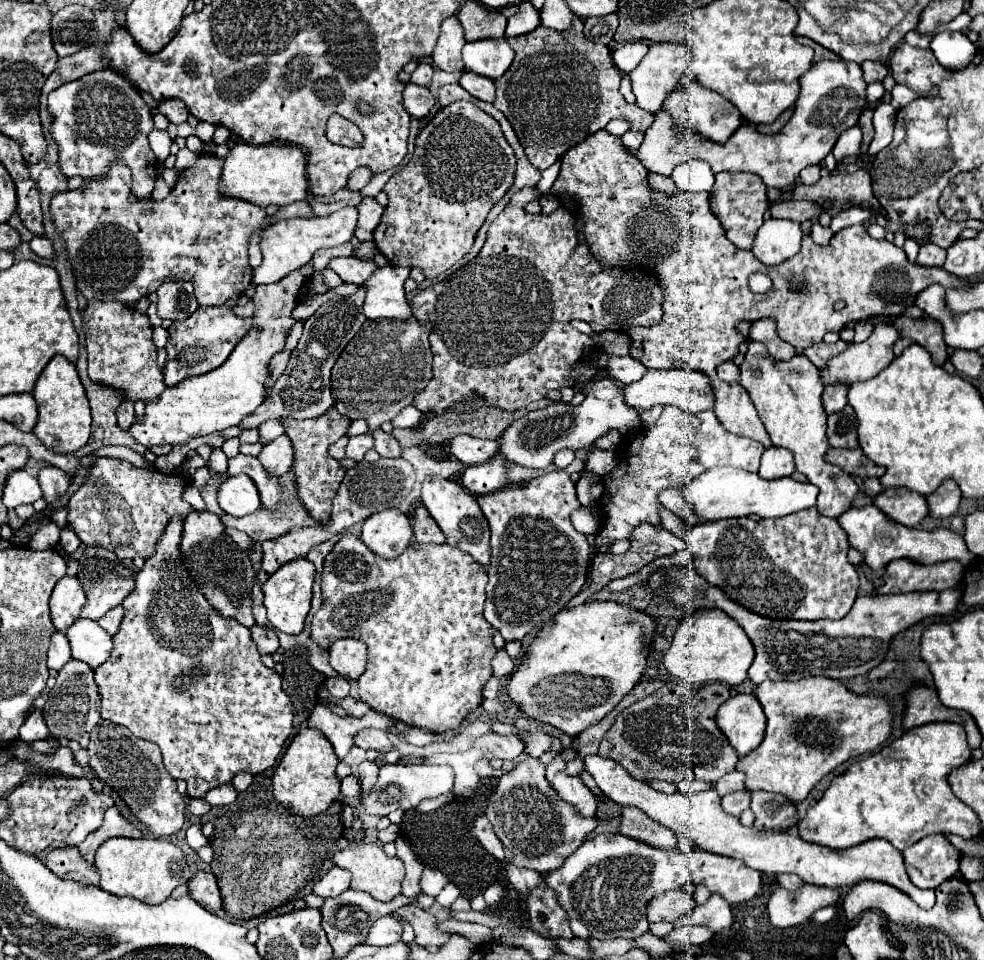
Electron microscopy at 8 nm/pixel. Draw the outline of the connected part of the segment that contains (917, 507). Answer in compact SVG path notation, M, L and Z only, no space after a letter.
M892 488L884 490L874 498L874 504L894 522L904 524L908 528L918 526L926 514L928 514L928 504L926 498L910 492L908 488Z

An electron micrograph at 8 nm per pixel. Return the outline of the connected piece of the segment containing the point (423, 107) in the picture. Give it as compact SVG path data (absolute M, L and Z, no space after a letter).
M412 82L406 84L404 108L410 114L410 118L424 118L434 104L436 104L436 100L434 100L434 96L432 96L432 92L428 88L416 86Z

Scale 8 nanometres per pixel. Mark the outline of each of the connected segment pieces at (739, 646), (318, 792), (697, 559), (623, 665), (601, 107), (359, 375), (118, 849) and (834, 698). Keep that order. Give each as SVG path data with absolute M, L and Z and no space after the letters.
M704 608L684 618L674 634L672 646L664 656L664 666L672 676L688 684L720 682L738 688L748 678L748 668L754 660L754 644L744 628L718 608Z
M312 728L300 730L290 742L288 750L284 752L280 764L276 766L272 778L274 798L280 804L292 808L292 812L298 816L322 814L340 796L340 780L336 778L336 766L338 766L338 756L328 738L320 730Z
M816 508L760 522L750 518L704 522L690 528L686 540L694 554L694 570L712 586L732 586L724 594L760 616L840 620L856 600L858 572L846 558L846 534L834 518L818 514Z
M586 602L574 608L562 608L554 620L536 634L518 668L512 672L510 680L506 680L504 690L528 718L550 724L568 736L578 736L612 712L612 708L640 682L654 630L656 624L648 614L616 602Z
M574 18L574 28L570 32L554 32L538 26L526 36L508 38L516 58L508 72L494 80L494 106L504 112L524 148L524 154L540 172L552 166L564 152L580 144L586 136L602 130L612 118L626 118L634 130L642 132L646 132L654 120L654 116L640 112L636 104L624 102L618 92L622 76L612 62L608 46L588 42L582 30L584 22Z
M408 318L408 320L366 320L358 332L358 336L354 336L354 340L350 340L350 344L344 348L342 356L336 360L334 368L332 368L332 392L334 392L334 398L338 400L336 402L336 410L342 414L342 416L348 416L350 420L356 420L356 418L364 418L368 422L368 430L376 430L380 428L382 422L388 422L392 418L396 418L400 414L402 408L410 406L412 400L414 400L414 394L418 394L422 388L426 388L426 384L430 382L432 378L432 352L430 352L430 344L428 344L428 332L426 328L422 328L414 318Z
M110 838L96 852L94 866L100 874L100 888L116 896L132 896L146 904L164 902L172 890L190 880L190 868L182 850L162 838Z
M806 678L800 682L762 682L756 690L764 714L768 718L768 728L764 740L754 752L746 754L736 770L746 774L748 790L766 790L786 796L790 802L802 802L810 790L836 766L864 752L874 750L892 734L892 704L882 696L874 694L854 694L840 680L832 678Z

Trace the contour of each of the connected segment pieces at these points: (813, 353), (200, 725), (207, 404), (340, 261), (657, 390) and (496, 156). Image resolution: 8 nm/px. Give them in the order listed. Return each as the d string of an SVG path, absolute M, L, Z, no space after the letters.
M824 342L806 348L804 354L806 354L806 358L808 358L816 368L824 368L826 362L832 358L832 350L830 350L830 346L824 344Z
M174 516L168 520L162 536L158 538L156 542L156 554L150 556L144 566L140 568L138 576L136 576L136 586L134 590L126 596L126 600L122 602L124 606L124 620L122 620L122 626L118 630L118 634L114 636L114 650L110 654L110 658L98 666L98 670L94 670L94 680L96 680L96 686L98 686L98 694L100 694L100 716L104 720L110 720L114 724L120 724L120 726L126 726L134 736L142 738L142 740L150 740L154 742L160 752L162 752L162 758L164 758L164 766L166 770L170 772L172 778L182 778L186 780L188 784L188 796L192 798L202 798L208 790L216 788L216 786L222 786L222 784L230 784L232 778L238 774L238 772L250 772L250 774L260 774L268 768L272 768L284 748L284 742L286 738L290 736L292 732L292 722L294 722L294 714L292 714L292 702L290 698L286 696L286 692L282 690L280 682L282 678L266 668L262 662L260 662L260 654L256 650L256 644L252 642L250 638L250 630L242 624L238 624L234 618L224 618L220 616L220 612L214 610L214 606L204 598L204 594L198 590L198 586L192 582L188 570L184 568L184 562L182 562L182 554L180 554L180 542L182 542L182 524L184 524L184 518L180 516Z
M306 264L304 268L290 272L280 282L256 286L256 312L252 316L254 324L244 340L238 342L238 348L234 348L230 360L226 360L222 368L208 372L206 376L194 376L190 380L184 380L182 384L176 384L174 388L166 388L154 404L146 406L146 420L136 420L134 428L130 428L130 434L148 448L156 444L182 446L188 444L190 438L208 436L210 432L238 426L246 416L250 416L266 400L264 382L270 376L268 362L274 354L286 348L290 328L296 324L292 310L298 306L302 288L312 278L312 272L312 264Z
M348 256L348 258L332 258L328 268L334 270L344 282L362 284L362 280L366 280L366 276L370 276L370 272L374 272L376 264L364 262L356 256Z
M672 368L672 370L648 370L638 382L632 382L624 388L626 404L634 408L652 408L656 404L672 404L688 414L698 414L704 410L714 408L714 392L710 378L698 370L682 370L682 368Z
M452 102L436 112L436 116L416 136L416 150L412 160L394 174L382 188L388 194L388 206L374 230L374 242L390 264L422 268L426 278L436 278L452 264L456 264L474 244L474 236L490 208L508 192L514 182L516 156L502 136L500 124L470 102Z

